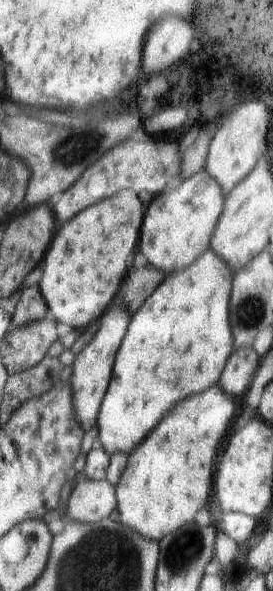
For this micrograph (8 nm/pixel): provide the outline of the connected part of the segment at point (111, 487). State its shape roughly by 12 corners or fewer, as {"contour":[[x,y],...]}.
{"contour":[[75,477],[66,516],[97,523],[118,505],[108,479]]}

